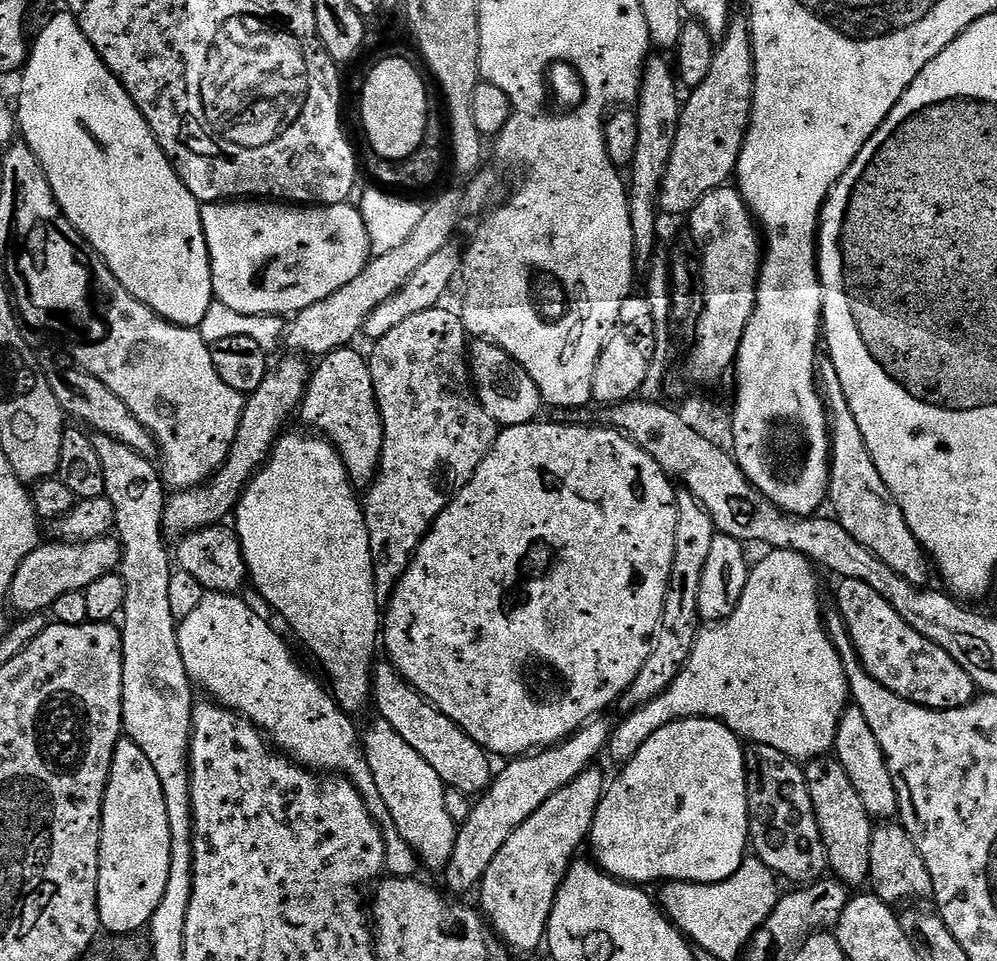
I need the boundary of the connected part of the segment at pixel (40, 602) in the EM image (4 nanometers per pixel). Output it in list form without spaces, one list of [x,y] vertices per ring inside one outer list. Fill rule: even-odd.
[[[116,538],[91,540],[90,542],[44,542],[37,546],[18,566],[18,574],[14,574],[10,604],[20,614],[44,614],[51,609],[62,594],[83,592],[98,578],[111,576],[119,569],[122,549]]]

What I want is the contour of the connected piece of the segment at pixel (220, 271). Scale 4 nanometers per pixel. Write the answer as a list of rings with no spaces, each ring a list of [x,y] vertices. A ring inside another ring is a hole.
[[[204,204],[200,217],[212,263],[213,297],[230,310],[238,310],[238,314],[284,318],[322,302],[322,298],[330,298],[346,282],[354,282],[373,250],[359,207],[350,205]]]

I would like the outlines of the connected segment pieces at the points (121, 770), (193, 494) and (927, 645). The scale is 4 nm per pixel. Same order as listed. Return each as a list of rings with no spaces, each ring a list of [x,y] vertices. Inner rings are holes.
[[[122,738],[116,743],[112,759],[112,773],[108,779],[108,789],[104,795],[104,809],[100,823],[100,869],[98,870],[98,914],[100,927],[105,933],[113,932],[116,938],[128,938],[139,930],[147,929],[152,921],[154,910],[158,910],[158,902],[162,902],[162,894],[166,894],[166,878],[170,878],[170,822],[166,818],[166,798],[162,794],[162,782],[158,782],[158,774],[154,774],[154,766],[150,766],[150,758],[138,750],[133,740]]]
[[[297,355],[288,356],[277,370],[275,367],[273,374],[269,374],[263,380],[258,390],[247,397],[238,434],[235,435],[235,442],[232,443],[223,467],[211,480],[199,487],[177,491],[167,499],[162,529],[167,537],[174,537],[174,540],[183,538],[198,529],[225,521],[225,517],[229,517],[235,511],[249,481],[267,463],[276,441],[283,433],[282,428],[288,415],[295,413],[304,397],[310,379],[309,363]]]
[[[840,580],[838,586],[835,607],[848,626],[864,669],[877,682],[923,708],[957,708],[974,699],[978,689],[970,674],[966,674],[942,646],[918,634],[918,630],[914,630],[914,626],[910,626],[910,622],[878,594],[878,590],[857,580]]]

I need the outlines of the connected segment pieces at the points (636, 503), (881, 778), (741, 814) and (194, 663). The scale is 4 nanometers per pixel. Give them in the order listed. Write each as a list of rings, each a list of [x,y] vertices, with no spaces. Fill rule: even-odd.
[[[533,422],[531,424],[510,426],[504,428],[497,435],[494,446],[478,466],[474,478],[470,478],[470,482],[466,482],[466,486],[462,486],[462,490],[458,490],[458,494],[449,502],[446,510],[442,510],[442,514],[438,514],[438,518],[432,523],[431,530],[424,536],[423,542],[416,547],[416,553],[412,555],[412,561],[409,562],[408,569],[400,575],[400,581],[396,583],[396,588],[387,601],[386,615],[382,620],[383,651],[384,648],[388,651],[387,659],[396,667],[396,671],[404,677],[404,681],[412,688],[415,688],[429,704],[433,704],[438,711],[446,714],[446,718],[450,718],[475,744],[480,745],[485,752],[493,757],[519,758],[537,750],[550,748],[553,744],[559,744],[560,741],[567,740],[575,732],[579,732],[589,722],[604,714],[604,711],[611,704],[613,707],[619,701],[620,695],[628,689],[630,682],[634,682],[634,678],[638,678],[638,670],[642,670],[642,666],[646,666],[646,658],[650,658],[652,646],[656,642],[656,636],[660,633],[660,623],[664,613],[664,599],[668,593],[668,579],[672,573],[672,563],[674,562],[674,534],[678,526],[680,512],[678,507],[676,508],[676,492],[672,489],[674,487],[673,481],[660,469],[658,462],[654,462],[654,458],[650,458],[650,454],[646,454],[646,450],[639,448],[633,440],[628,439],[624,433],[617,432],[611,426],[579,428],[576,424],[540,423]]]
[[[855,706],[844,709],[834,755],[842,762],[842,770],[850,774],[850,782],[854,782],[854,790],[858,790],[858,798],[862,798],[862,806],[877,821],[884,822],[897,815],[900,803],[894,790],[894,778],[890,778],[888,759],[882,754],[882,746],[878,746],[878,738],[874,738],[874,730],[870,730],[870,722],[866,722],[866,714]]]
[[[693,718],[690,720],[676,720],[672,724],[662,726],[648,741],[629,764],[619,769],[620,777],[607,785],[602,802],[594,814],[594,822],[590,833],[590,845],[596,855],[595,863],[600,871],[608,873],[614,879],[626,884],[649,886],[655,880],[671,882],[674,880],[691,880],[693,884],[717,884],[730,878],[744,865],[746,853],[750,848],[748,838],[748,767],[744,761],[745,745],[739,736],[735,736],[721,720],[705,720]]]
[[[208,592],[191,612],[190,618],[179,621],[176,630],[178,650],[182,654],[182,662],[186,666],[188,677],[197,689],[205,688],[215,703],[232,712],[240,713],[255,724],[283,755],[295,760],[297,764],[309,770],[323,770],[328,774],[345,772],[352,779],[351,787],[357,788],[360,797],[366,802],[368,813],[380,825],[380,833],[384,836],[386,846],[384,866],[387,875],[415,877],[419,873],[416,871],[421,871],[422,865],[416,859],[412,847],[402,838],[402,834],[398,834],[388,813],[388,807],[382,802],[382,794],[378,794],[378,786],[358,743],[358,732],[356,736],[356,728],[352,725],[353,717],[340,709],[331,691],[325,685],[323,688],[296,661],[296,656],[288,649],[287,642],[242,597],[243,595],[227,592]]]

